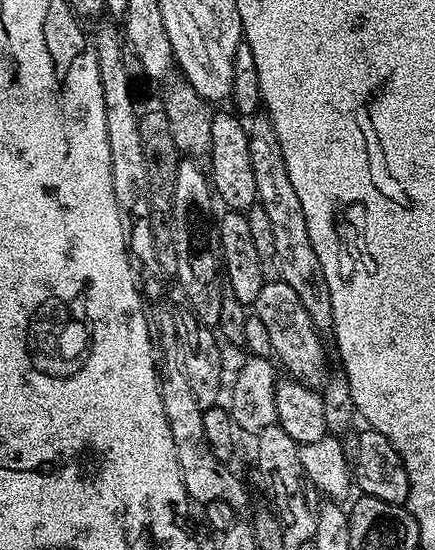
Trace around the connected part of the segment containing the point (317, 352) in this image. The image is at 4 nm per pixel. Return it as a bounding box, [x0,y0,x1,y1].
[253,280,329,388]

